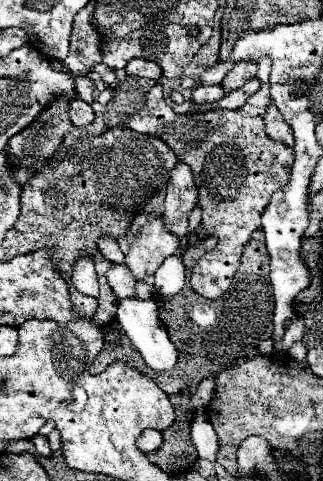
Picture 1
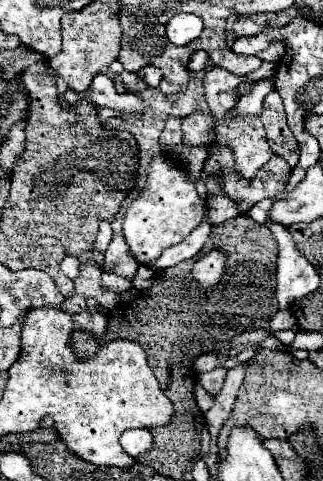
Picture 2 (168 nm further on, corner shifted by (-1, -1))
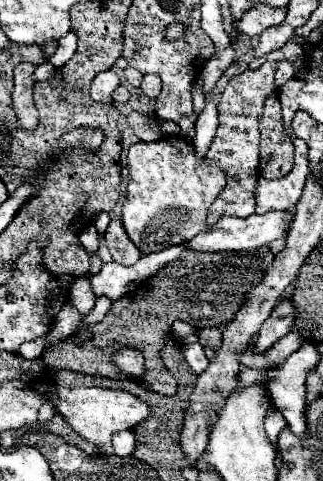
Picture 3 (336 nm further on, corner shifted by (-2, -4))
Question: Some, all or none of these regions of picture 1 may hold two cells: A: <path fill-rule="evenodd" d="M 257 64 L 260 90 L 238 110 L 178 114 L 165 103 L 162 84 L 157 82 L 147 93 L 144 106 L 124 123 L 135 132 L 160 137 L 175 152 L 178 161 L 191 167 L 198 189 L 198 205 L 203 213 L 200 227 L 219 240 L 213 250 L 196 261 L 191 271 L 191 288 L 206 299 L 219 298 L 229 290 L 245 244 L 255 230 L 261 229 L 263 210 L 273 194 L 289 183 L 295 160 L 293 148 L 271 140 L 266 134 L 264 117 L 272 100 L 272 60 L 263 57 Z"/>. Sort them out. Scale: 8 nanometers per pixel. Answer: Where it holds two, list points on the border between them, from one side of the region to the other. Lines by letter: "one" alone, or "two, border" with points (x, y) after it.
A: one

